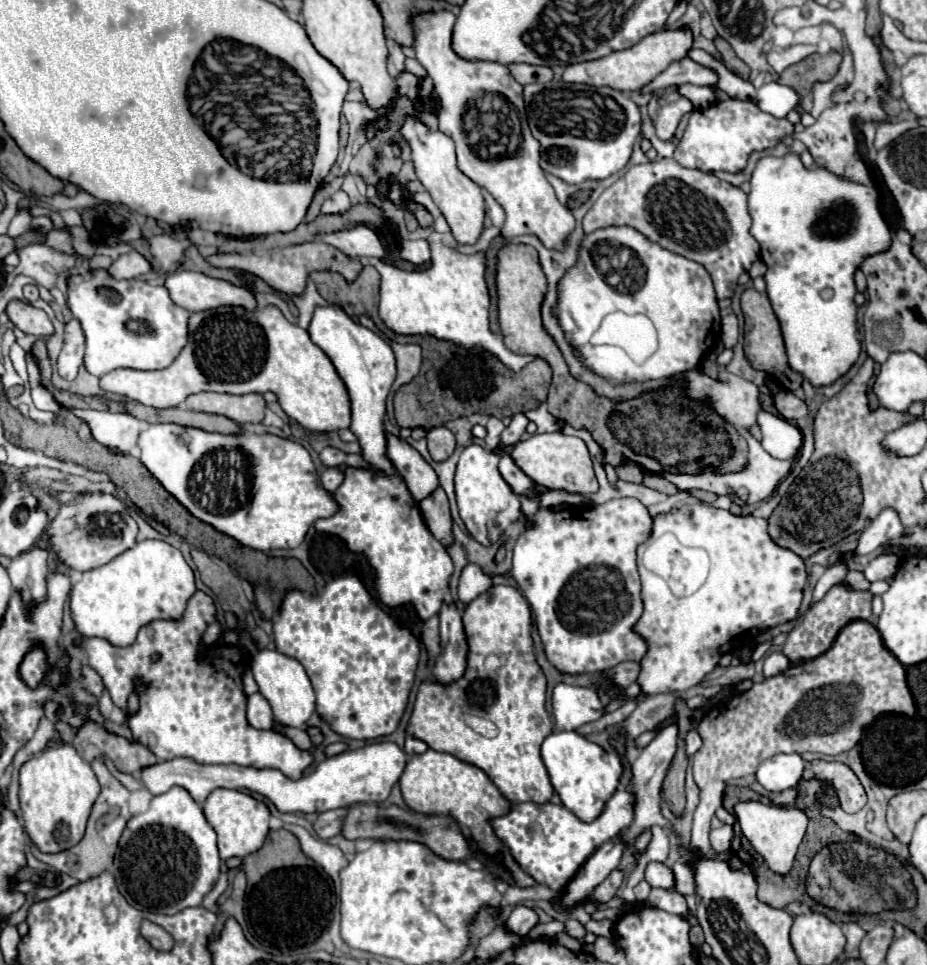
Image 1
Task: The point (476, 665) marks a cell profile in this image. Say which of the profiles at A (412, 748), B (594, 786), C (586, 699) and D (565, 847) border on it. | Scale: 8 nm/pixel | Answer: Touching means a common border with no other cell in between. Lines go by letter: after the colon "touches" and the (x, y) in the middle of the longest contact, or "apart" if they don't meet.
A: touches (419, 739)
B: touches (544, 764)
C: touches (552, 721)
D: touches (531, 802)

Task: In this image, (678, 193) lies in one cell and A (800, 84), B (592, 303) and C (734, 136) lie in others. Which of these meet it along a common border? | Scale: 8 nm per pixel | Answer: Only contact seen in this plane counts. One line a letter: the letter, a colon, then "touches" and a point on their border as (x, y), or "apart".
A: apart
B: touches (663, 248)
C: touches (692, 168)

